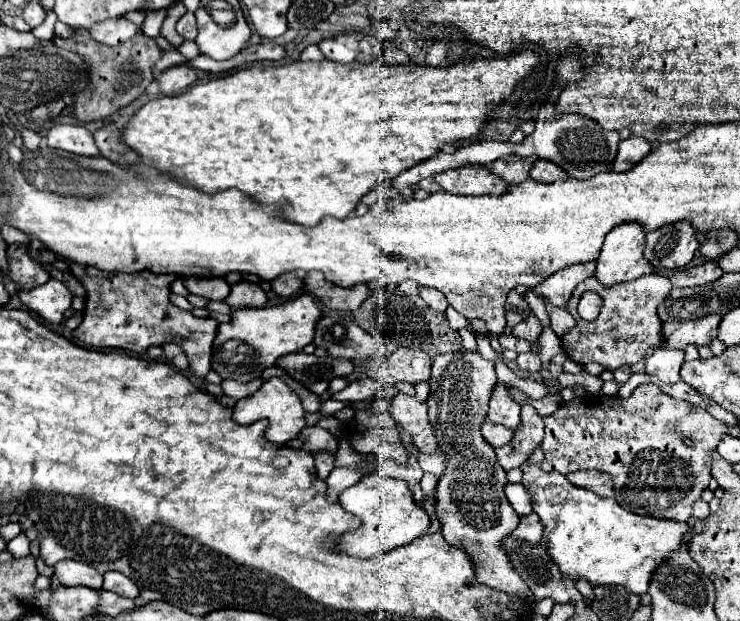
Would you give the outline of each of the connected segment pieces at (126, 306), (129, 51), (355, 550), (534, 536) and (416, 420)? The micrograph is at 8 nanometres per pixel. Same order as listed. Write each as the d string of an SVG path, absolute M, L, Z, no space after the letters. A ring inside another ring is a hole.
M69 264L69 266L71 272L77 276L77 280L81 280L81 284L87 290L83 322L73 332L77 342L91 348L121 348L137 354L145 352L149 346L175 342L185 350L191 372L195 376L203 378L211 370L211 346L217 334L217 320L197 318L191 312L171 306L169 302L171 282L177 276L173 274L159 276L149 271L107 274L91 266L85 268L81 264Z
M75 28L69 38L53 38L53 44L79 54L89 68L87 90L77 92L75 102L71 106L71 116L77 118L79 122L95 122L95 120L103 120L105 116L109 118L111 114L115 114L117 110L125 108L141 94L145 94L145 88L153 82L151 68L161 58L161 48L155 44L153 38L145 34L137 34L135 38L119 46L107 46L95 42L87 30Z
M379 472L365 474L357 484L347 488L338 498L338 502L347 512L359 518L361 526L353 532L337 534L333 546L337 552L345 552L355 558L375 558L397 546L405 546L415 538L423 536L429 528L429 516L423 508L411 498L407 482L397 478L385 478Z
M533 512L533 514L521 518L519 526L515 528L515 532L511 536L517 542L527 542L529 546L535 546L541 542L541 534L543 534L543 526L539 524L539 516Z
M397 394L391 400L389 414L397 424L401 424L413 436L415 446L423 454L435 454L437 452L439 442L437 442L435 432L431 428L425 402L417 402L413 396L407 396L407 394Z

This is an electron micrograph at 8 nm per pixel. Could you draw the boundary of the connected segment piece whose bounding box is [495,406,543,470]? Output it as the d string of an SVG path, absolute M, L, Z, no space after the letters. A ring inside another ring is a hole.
M533 406L521 408L521 424L513 434L513 440L495 450L497 462L505 468L519 468L529 454L539 446L543 440L543 418L537 414Z

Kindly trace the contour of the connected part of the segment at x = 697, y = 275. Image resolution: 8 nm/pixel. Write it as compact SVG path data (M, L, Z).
M705 260L697 266L689 266L689 270L679 270L679 272L661 270L661 274L665 274L673 286L701 286L715 282L723 274L723 270L715 260Z

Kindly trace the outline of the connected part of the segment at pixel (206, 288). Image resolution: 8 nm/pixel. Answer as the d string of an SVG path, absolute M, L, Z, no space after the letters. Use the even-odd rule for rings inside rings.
M185 278L185 286L189 288L191 294L205 296L209 300L225 300L231 292L231 286L227 284L225 278L209 278L209 280L193 280Z

